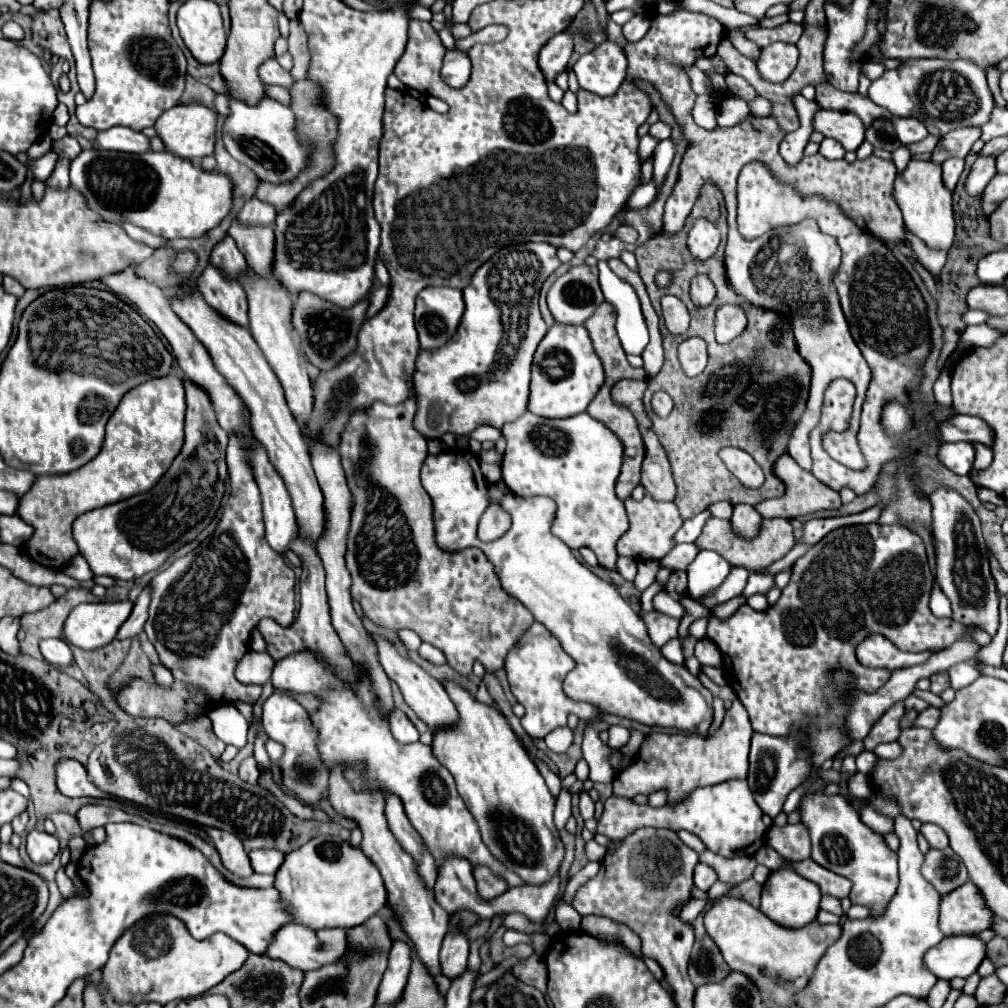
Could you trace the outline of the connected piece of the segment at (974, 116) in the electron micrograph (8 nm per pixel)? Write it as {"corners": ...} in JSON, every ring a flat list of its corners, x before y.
{"corners":[[906,60,900,62,896,70,886,70,878,80,872,82,870,100,878,106,888,108,894,116,912,116,924,122,930,134,944,136,958,126,982,126,990,120,990,112,994,110,994,98,986,82,986,72,978,68,972,60]]}

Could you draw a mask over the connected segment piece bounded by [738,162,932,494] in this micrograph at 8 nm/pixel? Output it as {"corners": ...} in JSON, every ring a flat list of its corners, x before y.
{"corners":[[750,162,742,168,738,176,738,230,744,238,752,240,776,226,800,224,806,218,814,218,820,230,834,236,838,240,838,246,842,248,842,264,834,276,834,286,838,290,842,312,848,320,852,338,860,346,860,352,872,370,872,382,863,403,862,426,858,432,858,442,868,468,864,472,856,472,832,460,818,444,816,428,810,434,812,474,836,492,840,492,842,488,850,488,856,494,866,494,878,480,882,466,898,456,898,446,894,444,894,440,890,440,890,436,886,436,886,430,882,428,882,400,890,400,890,396,902,396,902,400,910,400,910,416,914,416,914,452,920,452,920,444,930,440,924,426,924,414,928,406,926,402,912,400,912,390,918,390,924,376,922,364,932,350,926,302,910,274,892,254,892,250,878,242,872,234,860,230,854,220,850,220,842,212,842,208,838,208,838,204,818,194,798,194,794,186,776,180,766,164]]}

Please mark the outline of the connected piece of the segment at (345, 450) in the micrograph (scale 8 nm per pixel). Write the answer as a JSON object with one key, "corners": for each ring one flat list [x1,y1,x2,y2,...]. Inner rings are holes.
{"corners":[[413,398,398,406,374,402,366,410,354,412,342,432,340,456,354,496,346,552,346,564,352,574,352,598,360,602,364,614,372,622,390,630,414,630,424,642,440,648,458,674,468,676,476,660,484,664,486,672,494,672,504,668,506,652,510,652,510,648,522,638,522,632,534,624,534,616,520,600,504,592,494,572,494,564,486,560,484,552,476,548,444,552,436,546,430,514,432,500,420,484,420,468,428,456,428,448,426,438,412,426,415,412]]}

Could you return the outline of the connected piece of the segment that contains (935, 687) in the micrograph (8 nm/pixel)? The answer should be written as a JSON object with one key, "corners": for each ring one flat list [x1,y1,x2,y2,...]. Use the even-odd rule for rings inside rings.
{"corners":[[940,672,940,674,934,674,934,676,930,678,930,682,932,682,932,686,930,686,930,692,934,692,934,694,940,694,942,690,946,690,946,688,950,686,950,678,948,678,948,672]]}

